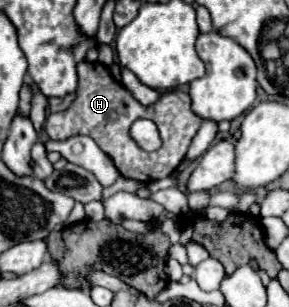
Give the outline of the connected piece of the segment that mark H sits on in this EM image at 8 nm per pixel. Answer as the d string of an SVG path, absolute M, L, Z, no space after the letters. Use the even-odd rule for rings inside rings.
M84 60L76 64L76 72L78 72L78 90L76 90L74 102L70 104L68 110L50 114L44 122L44 132L52 140L66 140L76 134L90 136L112 158L118 172L126 178L148 184L148 182L170 176L182 162L194 134L198 132L202 124L202 120L190 110L190 96L180 90L168 90L168 92L162 92L154 104L142 106L132 96L132 92L126 90L110 74L110 70L104 64ZM138 118L148 118L158 126L158 130L162 132L162 142L164 142L160 150L144 152L128 136L130 124Z

